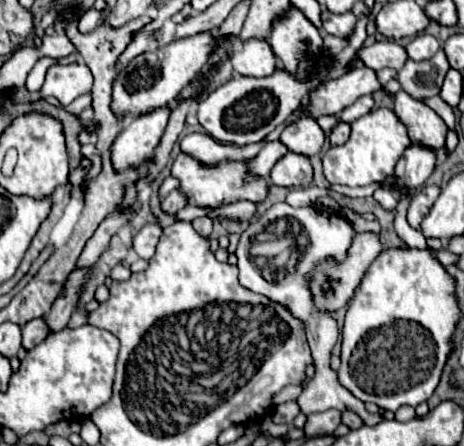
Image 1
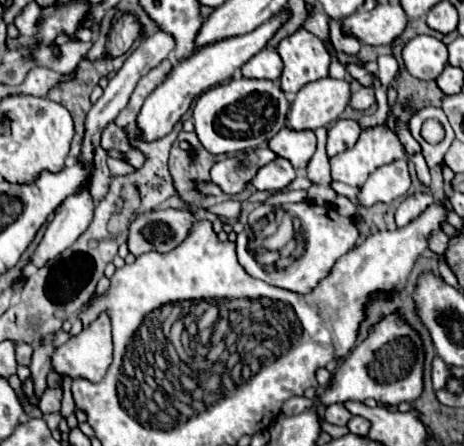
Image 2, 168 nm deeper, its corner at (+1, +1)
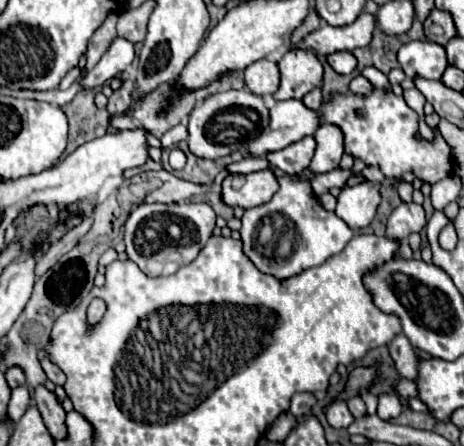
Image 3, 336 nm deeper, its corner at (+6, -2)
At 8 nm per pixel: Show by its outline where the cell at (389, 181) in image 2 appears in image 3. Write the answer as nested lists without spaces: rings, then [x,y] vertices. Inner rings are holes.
[[[362,182],[340,192],[334,212],[352,230],[362,230],[372,222],[378,204],[380,204],[378,186],[374,182]]]

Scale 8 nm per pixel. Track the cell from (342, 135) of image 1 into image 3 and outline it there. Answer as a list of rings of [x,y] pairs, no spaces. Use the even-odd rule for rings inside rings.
[[[322,124],[316,130],[316,152],[310,162],[312,174],[324,174],[334,170],[340,164],[340,158],[344,154],[344,136],[342,132],[332,124]]]

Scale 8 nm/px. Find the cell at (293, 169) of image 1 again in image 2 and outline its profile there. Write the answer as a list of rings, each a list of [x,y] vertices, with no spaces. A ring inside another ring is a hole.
[[[277,157],[275,161],[271,161],[269,165],[261,167],[257,171],[257,175],[253,177],[251,185],[257,189],[257,191],[281,191],[283,187],[287,187],[291,181],[295,179],[295,169],[293,165],[283,159],[283,157]]]

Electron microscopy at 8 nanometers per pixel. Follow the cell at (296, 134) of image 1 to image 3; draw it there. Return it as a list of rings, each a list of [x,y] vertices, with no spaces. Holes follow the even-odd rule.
[[[306,136],[280,152],[270,152],[268,162],[286,174],[300,174],[302,170],[308,168],[310,160],[314,156],[314,148],[316,148],[314,138]]]

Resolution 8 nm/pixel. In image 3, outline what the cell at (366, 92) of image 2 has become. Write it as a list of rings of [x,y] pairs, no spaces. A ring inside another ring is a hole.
[[[356,76],[356,78],[352,78],[352,82],[350,82],[350,90],[352,92],[356,92],[356,94],[360,94],[360,96],[364,96],[364,94],[368,94],[368,92],[372,92],[374,90],[374,86],[370,84],[370,80],[368,78],[364,78],[364,76]]]

